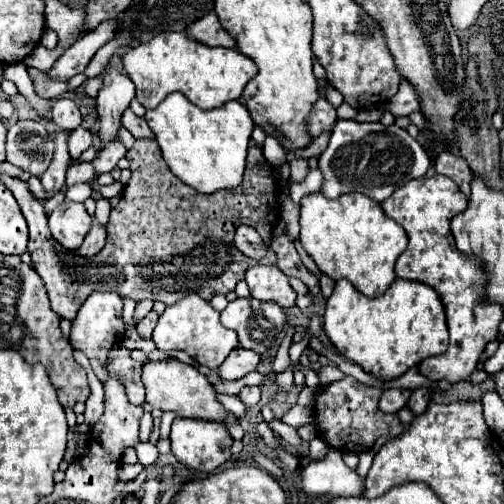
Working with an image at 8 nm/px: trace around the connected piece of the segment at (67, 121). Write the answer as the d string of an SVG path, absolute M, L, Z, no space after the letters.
M59 97L53 99L53 121L61 129L77 129L81 125L81 113L73 99Z

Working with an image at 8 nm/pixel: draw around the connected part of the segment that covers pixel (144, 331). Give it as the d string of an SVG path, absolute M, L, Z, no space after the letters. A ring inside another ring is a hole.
M151 311L151 313L147 313L139 323L137 323L137 333L139 333L139 337L143 337L143 339L151 339L151 331L153 331L153 327L155 327L155 323L157 323L157 313L155 311Z

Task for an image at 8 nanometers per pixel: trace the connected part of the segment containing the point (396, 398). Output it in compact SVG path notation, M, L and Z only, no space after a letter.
M387 389L387 391L383 391L381 401L379 401L381 411L385 411L385 413L397 413L401 407L407 405L409 393L411 393L409 389Z

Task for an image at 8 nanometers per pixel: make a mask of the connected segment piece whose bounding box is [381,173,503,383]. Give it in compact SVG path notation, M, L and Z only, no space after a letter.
M435 173L431 177L419 177L405 183L389 199L385 199L381 207L387 217L407 231L409 237L407 249L395 263L397 277L423 281L437 289L447 313L449 347L441 355L423 359L419 363L419 371L431 381L457 383L467 379L473 373L485 345L497 339L499 323L503 321L503 307L487 301L487 275L481 261L473 255L463 255L455 247L455 239L449 229L449 221L457 213L465 211L467 197L457 183L453 183L453 179Z

